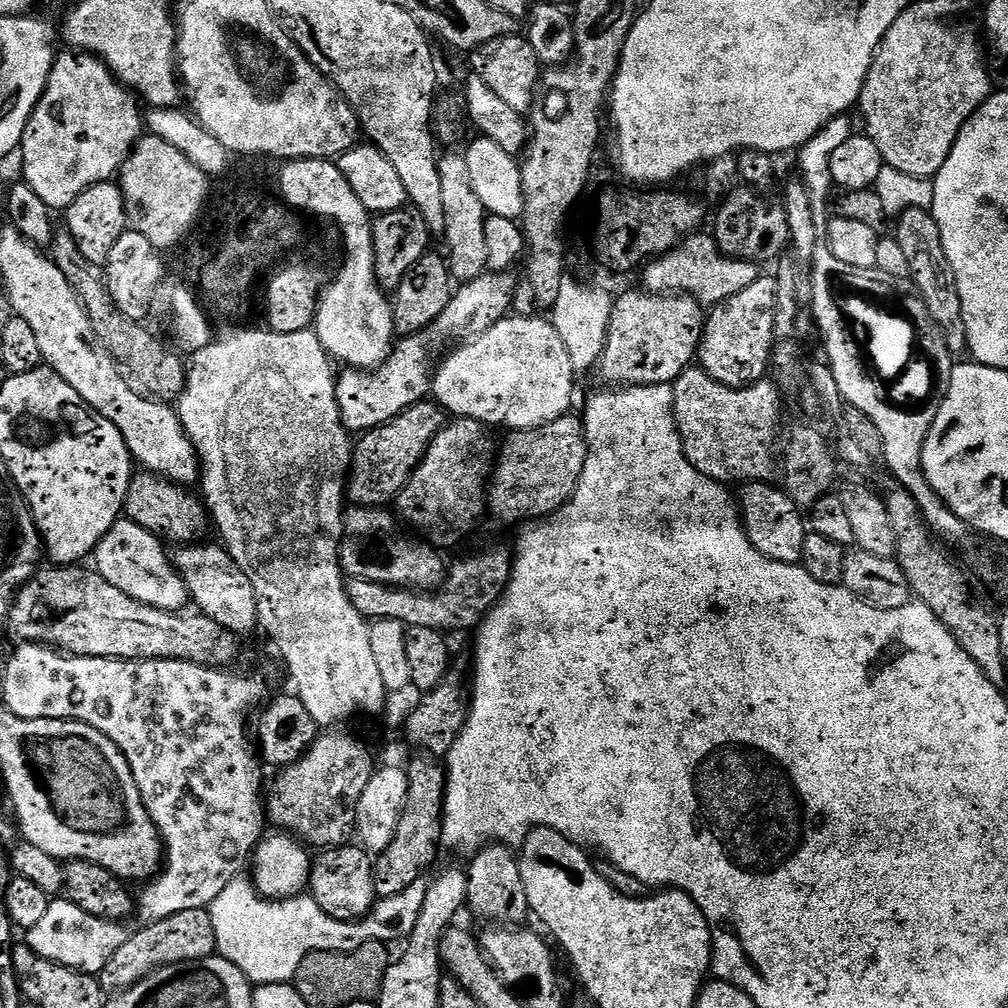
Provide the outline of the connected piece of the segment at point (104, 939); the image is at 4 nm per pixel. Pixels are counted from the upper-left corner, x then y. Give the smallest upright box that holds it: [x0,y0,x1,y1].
[26,898,130,974]

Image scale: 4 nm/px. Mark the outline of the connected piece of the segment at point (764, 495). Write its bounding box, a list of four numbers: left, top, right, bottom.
[738,482,806,564]

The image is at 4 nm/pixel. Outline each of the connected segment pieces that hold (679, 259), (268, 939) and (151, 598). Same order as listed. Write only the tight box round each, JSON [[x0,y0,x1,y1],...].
[[643,234,762,306],[208,878,425,985],[94,518,186,612]]

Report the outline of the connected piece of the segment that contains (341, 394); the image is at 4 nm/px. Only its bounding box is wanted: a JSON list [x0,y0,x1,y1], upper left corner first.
[335,271,517,434]

